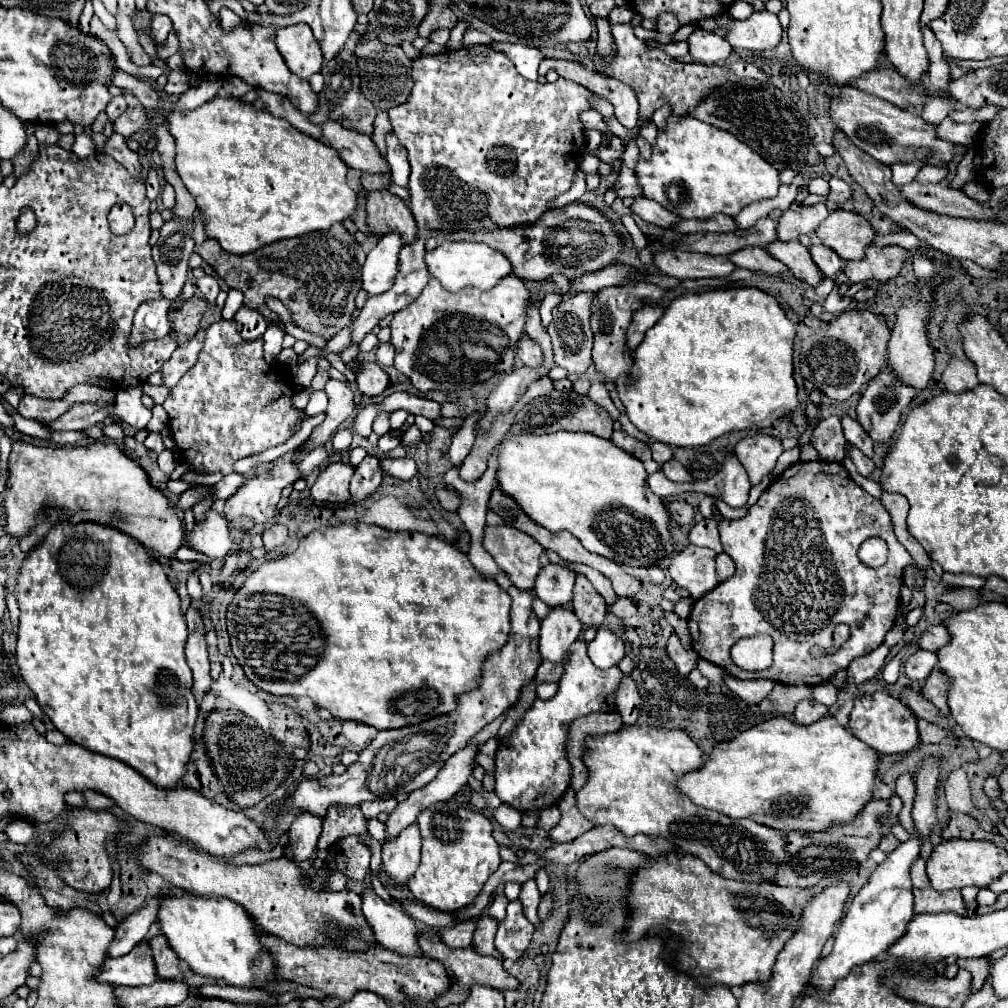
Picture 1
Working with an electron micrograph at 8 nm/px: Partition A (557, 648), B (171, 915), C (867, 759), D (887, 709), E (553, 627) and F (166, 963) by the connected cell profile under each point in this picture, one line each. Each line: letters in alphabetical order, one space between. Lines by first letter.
A E
B
C
D
F

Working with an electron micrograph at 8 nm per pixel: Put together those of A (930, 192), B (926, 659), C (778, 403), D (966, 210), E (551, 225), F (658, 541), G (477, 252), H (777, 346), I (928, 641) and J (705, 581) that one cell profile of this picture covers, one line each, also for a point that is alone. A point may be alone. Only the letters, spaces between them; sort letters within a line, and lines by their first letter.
A D
B
C H
E
F
G
I
J

